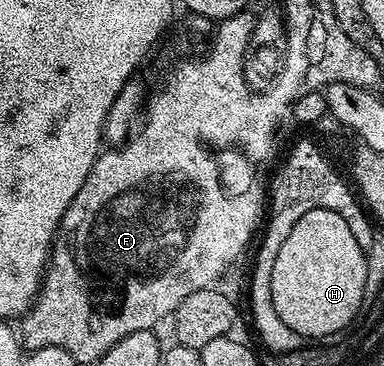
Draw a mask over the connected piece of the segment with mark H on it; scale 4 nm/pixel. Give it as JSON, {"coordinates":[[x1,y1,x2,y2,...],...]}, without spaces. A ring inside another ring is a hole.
{"coordinates":[[313,209,305,213,305,217,293,225,289,237,285,237,281,253,277,253,277,261,273,261,273,269,269,272,269,294,281,321,297,333,316,337,338,330,346,332,355,315,360,314,366,273,367,255,361,245,357,245,357,237,353,237,349,225,345,225,345,217,329,209]]}

